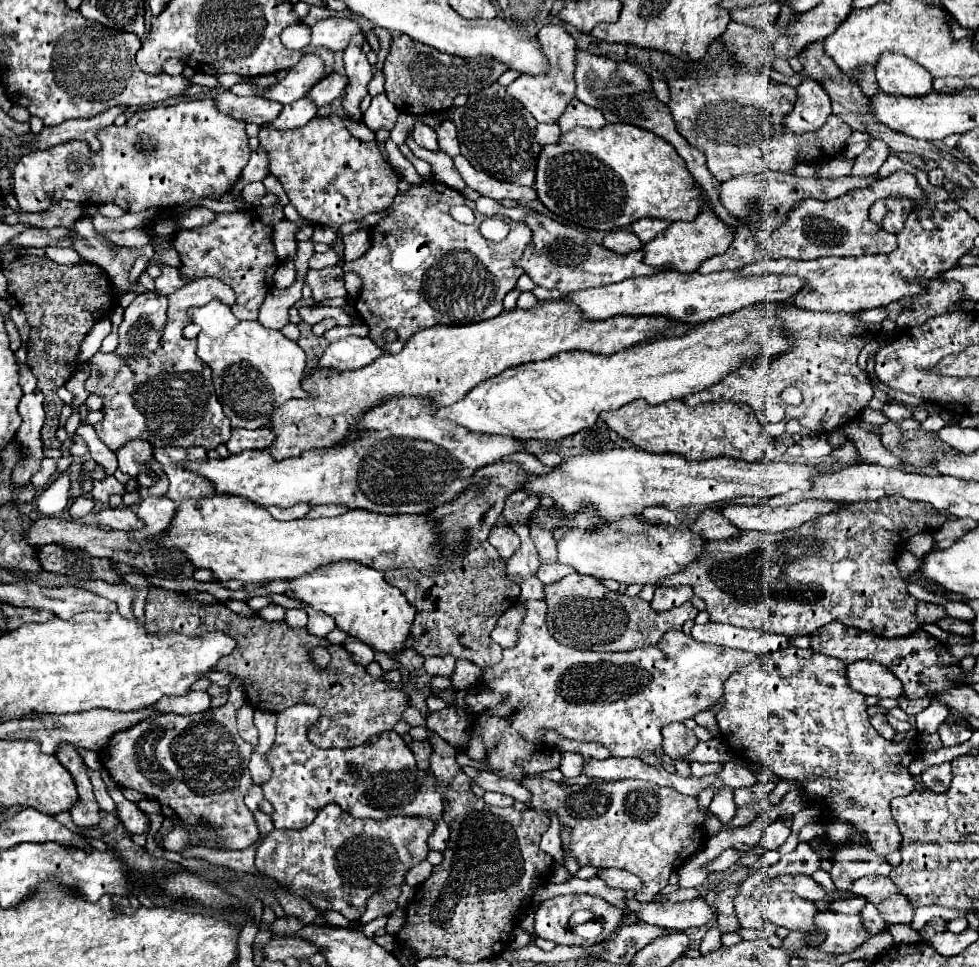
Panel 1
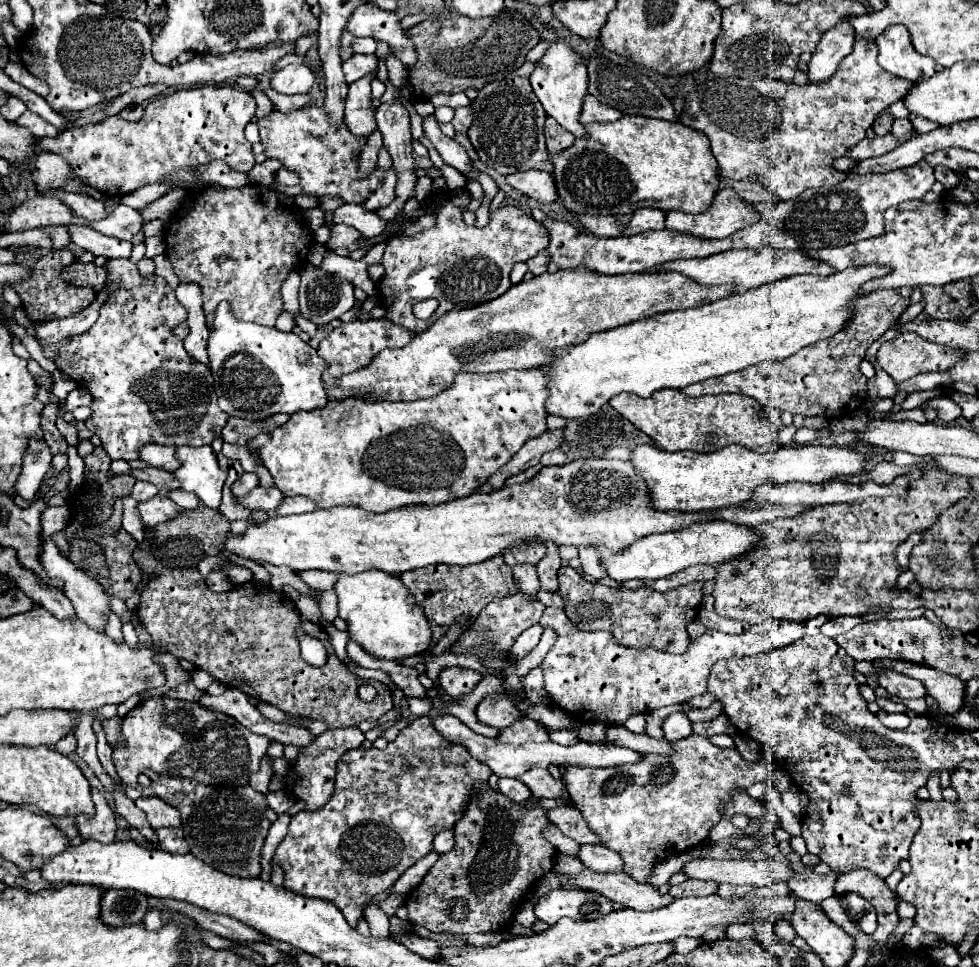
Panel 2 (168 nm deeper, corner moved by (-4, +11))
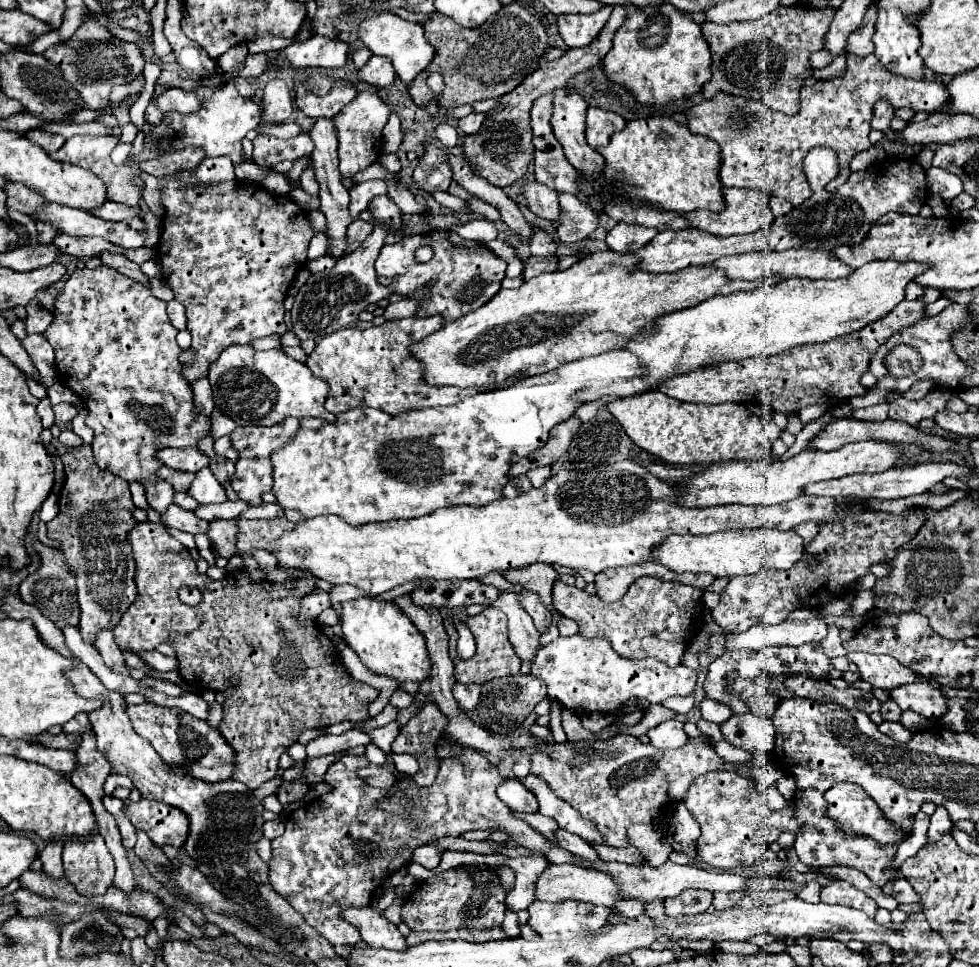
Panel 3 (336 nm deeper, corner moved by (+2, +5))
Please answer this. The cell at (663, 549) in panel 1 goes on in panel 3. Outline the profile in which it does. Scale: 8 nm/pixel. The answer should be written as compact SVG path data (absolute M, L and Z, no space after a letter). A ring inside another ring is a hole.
M722 530L708 536L680 536L674 534L666 538L660 546L652 550L652 562L666 566L668 570L682 574L682 572L706 572L712 576L738 576L738 574L756 574L762 568L778 568L786 570L792 568L794 562L804 552L802 538L790 530Z

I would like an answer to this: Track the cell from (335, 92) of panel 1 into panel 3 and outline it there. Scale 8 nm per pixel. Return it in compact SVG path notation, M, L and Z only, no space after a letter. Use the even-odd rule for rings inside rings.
M372 56L366 66L356 70L358 82L372 84L378 88L390 86L394 82L394 76L396 76L396 72L392 68L392 62L388 58L382 58L382 56Z

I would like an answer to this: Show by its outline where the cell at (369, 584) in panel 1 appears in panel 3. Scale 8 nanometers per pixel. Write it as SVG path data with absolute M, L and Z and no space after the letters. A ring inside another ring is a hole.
M372 596L348 600L342 604L340 624L346 644L374 674L384 674L396 678L398 682L420 682L422 678L428 678L430 660L426 650L426 638L422 638L418 628L406 618L406 614L402 614L402 610L398 610L398 606L394 606L394 602L378 600Z

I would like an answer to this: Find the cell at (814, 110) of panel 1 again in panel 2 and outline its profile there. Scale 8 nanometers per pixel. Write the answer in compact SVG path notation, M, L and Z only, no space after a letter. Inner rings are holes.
M850 16L842 18L820 38L812 54L812 60L808 64L808 78L812 84L820 84L828 80L836 72L840 60L852 52L856 32L848 20Z

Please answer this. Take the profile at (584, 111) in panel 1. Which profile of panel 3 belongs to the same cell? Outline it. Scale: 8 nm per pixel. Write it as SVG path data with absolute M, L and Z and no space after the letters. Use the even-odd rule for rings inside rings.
M590 106L586 116L586 140L596 150L600 146L606 146L610 140L610 134L622 130L624 126L626 126L626 120L622 116L602 110L598 106Z

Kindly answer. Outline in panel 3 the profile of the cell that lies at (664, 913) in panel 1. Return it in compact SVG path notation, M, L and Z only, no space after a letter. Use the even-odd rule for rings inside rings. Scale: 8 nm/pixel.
M550 864L536 882L536 900L544 902L564 902L564 900L582 900L598 906L614 908L622 894L618 890L618 882L610 878L610 874L594 868L584 868L578 864Z

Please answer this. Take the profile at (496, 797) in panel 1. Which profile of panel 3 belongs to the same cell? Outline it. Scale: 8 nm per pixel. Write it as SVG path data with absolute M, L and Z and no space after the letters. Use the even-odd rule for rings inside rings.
M508 780L498 786L498 798L518 812L538 812L538 802L530 790L526 790L518 780Z

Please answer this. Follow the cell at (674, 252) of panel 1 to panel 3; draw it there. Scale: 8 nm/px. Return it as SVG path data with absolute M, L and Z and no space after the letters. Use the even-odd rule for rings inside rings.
M724 188L724 202L726 208L722 212L688 212L682 214L684 220L690 224L690 228L698 228L704 232L710 232L714 236L734 236L734 234L750 234L758 228L770 224L774 220L770 206L768 206L768 194L762 190L752 188Z

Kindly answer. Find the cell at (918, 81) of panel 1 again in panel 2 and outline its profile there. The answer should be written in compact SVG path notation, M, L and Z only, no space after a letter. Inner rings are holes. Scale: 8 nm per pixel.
M892 24L888 26L878 38L878 64L904 80L910 82L920 82L928 80L936 72L936 64L928 56L920 56L910 40L910 32L902 24Z

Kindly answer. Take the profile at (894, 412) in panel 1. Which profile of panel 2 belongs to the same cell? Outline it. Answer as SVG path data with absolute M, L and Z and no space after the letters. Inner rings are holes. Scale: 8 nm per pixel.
M940 396L940 398L928 400L926 404L932 406L938 412L938 418L942 422L952 422L952 420L956 420L960 416L960 406L952 398L948 398L948 396Z

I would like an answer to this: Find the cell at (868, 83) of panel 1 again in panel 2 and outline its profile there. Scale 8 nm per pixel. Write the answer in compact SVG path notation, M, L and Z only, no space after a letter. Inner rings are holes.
M856 40L854 42L854 50L852 54L848 54L838 70L834 72L832 78L828 78L826 82L822 84L806 84L806 86L798 86L794 82L790 84L784 84L782 80L768 80L768 78L762 78L762 80L744 80L744 78L712 78L704 84L700 84L700 90L694 90L686 96L686 108L682 112L682 118L680 122L692 130L698 130L698 132L704 132L708 138L710 138L710 144L712 144L712 154L714 158L718 160L720 164L720 176L728 178L728 180L748 180L748 182L762 182L764 188L772 190L774 194L778 194L780 200L790 200L790 198L796 198L800 196L806 188L820 188L820 186L836 186L840 184L846 174L844 172L838 172L834 168L834 160L836 158L842 158L846 156L846 152L850 148L854 148L864 136L866 136L866 130L874 124L874 118L884 112L890 104L902 100L906 96L906 92L910 92L910 88L914 86L914 82L908 82L908 80L900 80L888 72L884 72L884 68L880 68L880 64L876 62L876 56L878 56L878 48L876 48L876 42L874 40Z

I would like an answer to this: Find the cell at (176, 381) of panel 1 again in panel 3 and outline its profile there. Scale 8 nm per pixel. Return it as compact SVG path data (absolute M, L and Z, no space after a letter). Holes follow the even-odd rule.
M110 266L74 270L56 298L54 322L44 334L50 344L54 344L58 380L74 390L88 410L86 426L94 430L92 450L96 464L124 480L144 484L148 504L162 514L172 504L174 490L168 482L156 478L156 470L162 464L158 464L154 454L168 446L198 446L198 442L210 434L210 418L196 410L192 386L180 372L180 348L176 344L178 330L168 320L166 302L158 300L148 286L126 278Z

